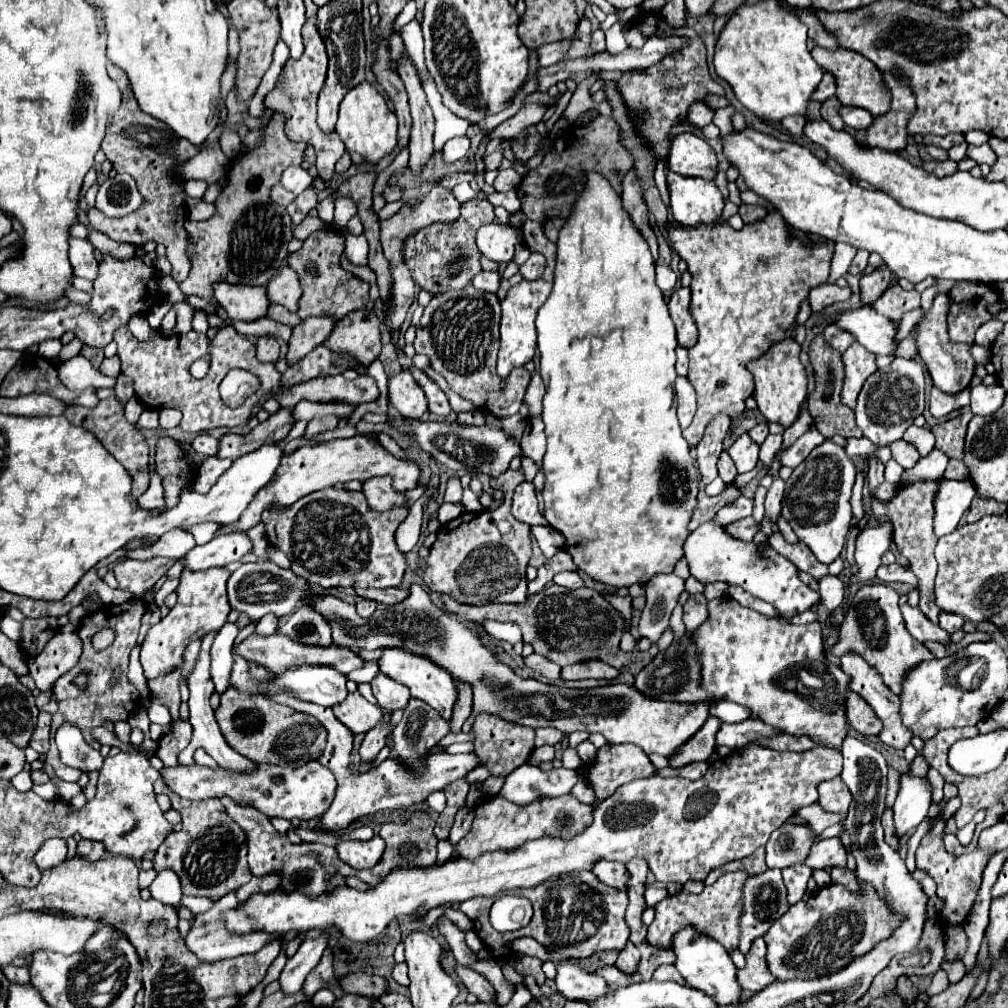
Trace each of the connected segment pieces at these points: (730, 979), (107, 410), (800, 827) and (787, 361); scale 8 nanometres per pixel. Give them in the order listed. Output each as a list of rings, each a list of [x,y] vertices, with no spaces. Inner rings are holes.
[[[686,926],[674,934],[672,950],[676,954],[674,966],[690,988],[700,988],[702,992],[714,996],[714,1000],[718,1000],[718,1004],[732,1004],[732,1002],[740,1000],[742,988],[736,982],[736,966],[730,960],[726,948],[722,944],[718,944],[718,940],[712,940],[710,936],[698,932],[696,928]]]
[[[110,396],[110,398],[102,400],[96,408],[70,406],[64,416],[72,424],[86,428],[98,440],[102,440],[102,446],[128,470],[128,474],[132,478],[132,498],[138,498],[138,496],[142,496],[146,492],[146,488],[150,484],[150,478],[148,478],[148,444],[146,444],[144,436],[140,434],[140,430],[136,430],[132,424],[126,422],[124,406],[116,400],[116,396]]]
[[[786,822],[772,832],[766,844],[766,864],[770,868],[788,868],[794,864],[804,864],[816,840],[818,834],[808,822]]]
[[[784,338],[774,342],[758,360],[750,362],[746,368],[754,376],[754,398],[758,402],[758,410],[766,416],[768,422],[780,422],[786,428],[796,420],[800,412],[800,404],[806,400],[806,370],[798,360],[800,344],[794,338]]]

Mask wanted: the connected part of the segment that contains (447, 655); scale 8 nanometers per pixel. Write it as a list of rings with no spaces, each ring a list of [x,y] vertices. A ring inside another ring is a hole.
[[[412,584],[410,596],[394,606],[378,604],[370,620],[362,620],[356,614],[354,604],[348,604],[332,594],[310,598],[308,604],[330,624],[332,640],[346,648],[386,648],[386,646],[406,646],[410,652],[430,656],[436,664],[442,664],[454,680],[470,682],[474,686],[474,706],[472,712],[498,712],[504,720],[518,722],[522,726],[554,726],[566,734],[574,730],[600,732],[610,744],[636,744],[646,754],[674,756],[674,752],[686,744],[708,720],[708,702],[664,702],[650,698],[634,688],[634,684],[608,684],[598,688],[560,688],[552,684],[542,684],[532,678],[516,676],[508,666],[498,662],[492,650],[482,642],[460,642],[454,624],[442,620],[432,626],[432,608],[436,608],[420,584]]]

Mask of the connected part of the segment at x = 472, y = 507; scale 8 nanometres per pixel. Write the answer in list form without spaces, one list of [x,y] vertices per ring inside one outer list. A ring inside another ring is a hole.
[[[470,488],[463,490],[462,501],[467,512],[480,512],[485,509],[479,502],[477,495]]]

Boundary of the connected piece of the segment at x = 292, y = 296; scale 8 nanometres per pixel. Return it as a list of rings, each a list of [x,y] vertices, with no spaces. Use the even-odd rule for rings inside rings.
[[[290,266],[280,268],[278,274],[266,284],[266,294],[268,294],[270,302],[282,304],[290,312],[296,312],[298,310],[298,296],[300,296],[298,274]]]

